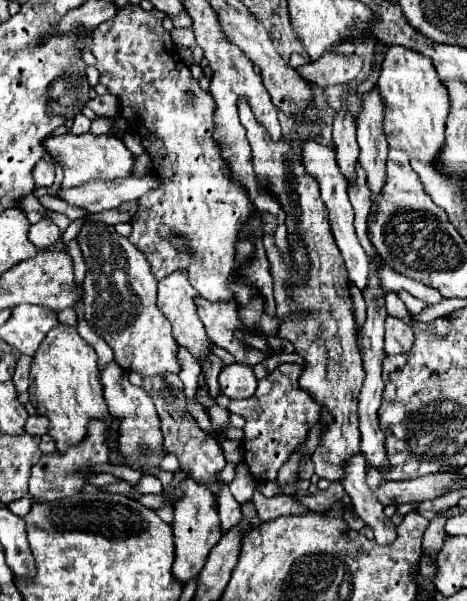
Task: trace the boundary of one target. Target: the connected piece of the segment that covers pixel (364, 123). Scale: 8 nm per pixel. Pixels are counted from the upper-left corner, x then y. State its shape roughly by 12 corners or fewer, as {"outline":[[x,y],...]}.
{"outline":[[377,88],[363,98],[357,120],[359,164],[371,200],[385,182],[389,146]]}

